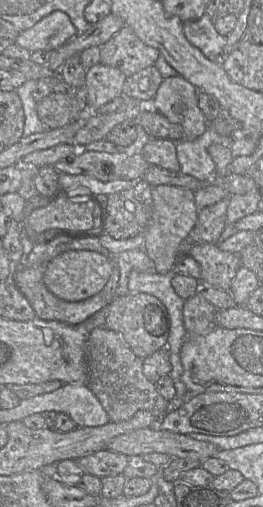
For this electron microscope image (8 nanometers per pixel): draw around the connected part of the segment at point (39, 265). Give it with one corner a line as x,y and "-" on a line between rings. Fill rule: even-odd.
60,237
47,244
34,245
33,250
27,258
27,266
23,268
22,274
16,285
30,302
38,318
43,320
55,320
69,325
78,326
85,323
96,312
109,306
114,299
114,292
118,280
119,268
116,261
116,255
111,254
105,247
103,247
99,239
70,239
67,237
-
69,250
89,250
98,252
108,257
113,267
112,274
103,289
94,296
78,302
69,302
58,298
50,292
43,280
48,263
61,253

